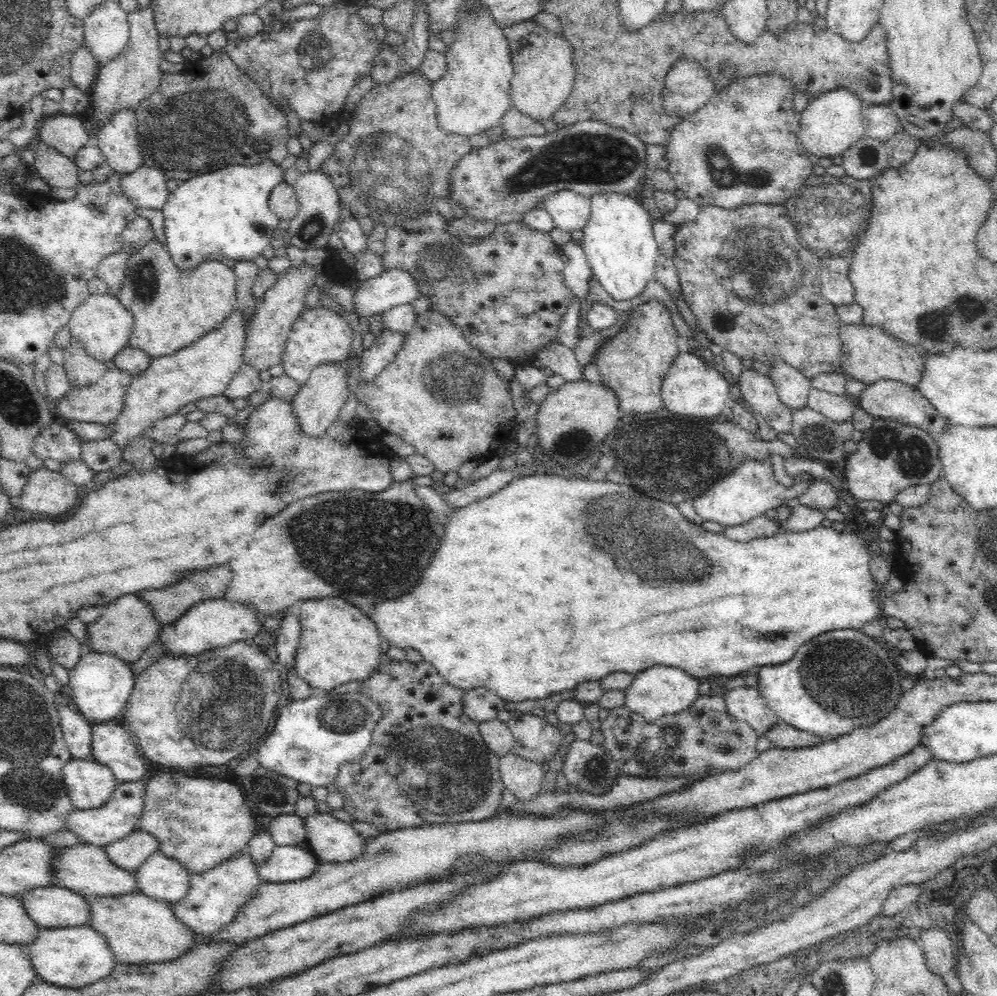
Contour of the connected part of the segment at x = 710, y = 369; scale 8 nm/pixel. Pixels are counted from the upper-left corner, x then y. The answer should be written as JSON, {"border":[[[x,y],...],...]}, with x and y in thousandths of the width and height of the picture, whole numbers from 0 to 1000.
{"border":[[[696,352],[681,353],[670,370],[663,387],[665,409],[676,416],[714,421],[722,417],[732,405],[732,385],[707,357]]]}

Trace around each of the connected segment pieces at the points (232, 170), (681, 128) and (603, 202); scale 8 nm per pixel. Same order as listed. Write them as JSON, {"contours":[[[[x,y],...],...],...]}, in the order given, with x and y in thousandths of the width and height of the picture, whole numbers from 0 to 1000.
{"contours":[[[[265,160],[252,166],[224,167],[180,183],[179,189],[170,193],[166,204],[161,209],[164,216],[166,250],[175,266],[181,272],[194,270],[207,262],[211,255],[220,255],[220,257],[223,255],[236,263],[255,261],[267,247],[271,246],[271,239],[275,239],[275,231],[279,229],[280,219],[271,211],[269,203],[273,191],[283,182],[285,182],[285,170],[281,164]]],[[[758,74],[730,84],[706,106],[684,117],[666,155],[679,190],[700,206],[727,210],[754,204],[786,206],[816,169],[813,155],[799,138],[802,113],[795,109],[795,96],[789,78]]],[[[602,193],[592,199],[593,216],[585,229],[582,241],[592,264],[595,276],[604,285],[608,293],[617,301],[630,301],[644,295],[646,288],[655,281],[661,247],[658,243],[654,227],[655,219],[637,195],[621,195],[620,193]]]]}

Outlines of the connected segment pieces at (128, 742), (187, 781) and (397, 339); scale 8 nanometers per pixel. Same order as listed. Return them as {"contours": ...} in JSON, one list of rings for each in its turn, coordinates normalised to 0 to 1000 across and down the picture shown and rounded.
{"contours":[[[[110,725],[95,726],[91,734],[90,761],[107,769],[117,787],[138,784],[146,777],[146,760],[124,729]]],[[[158,775],[152,777],[146,787],[144,815],[138,825],[138,832],[155,839],[158,854],[181,865],[192,878],[205,877],[221,869],[220,865],[231,861],[235,856],[247,854],[249,842],[257,833],[257,820],[246,804],[244,792],[217,781],[195,781],[183,775]]],[[[391,330],[382,331],[381,336],[376,339],[375,345],[365,351],[362,357],[359,368],[362,379],[360,386],[374,383],[374,380],[397,359],[397,353],[403,347],[405,336]]]]}

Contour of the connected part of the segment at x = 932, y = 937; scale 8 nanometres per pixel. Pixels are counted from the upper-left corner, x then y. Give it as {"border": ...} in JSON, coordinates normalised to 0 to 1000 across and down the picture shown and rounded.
{"border":[[[927,934],[921,948],[927,953],[929,969],[937,978],[946,981],[957,974],[959,957],[956,956],[955,946],[947,938],[947,934]]]}

